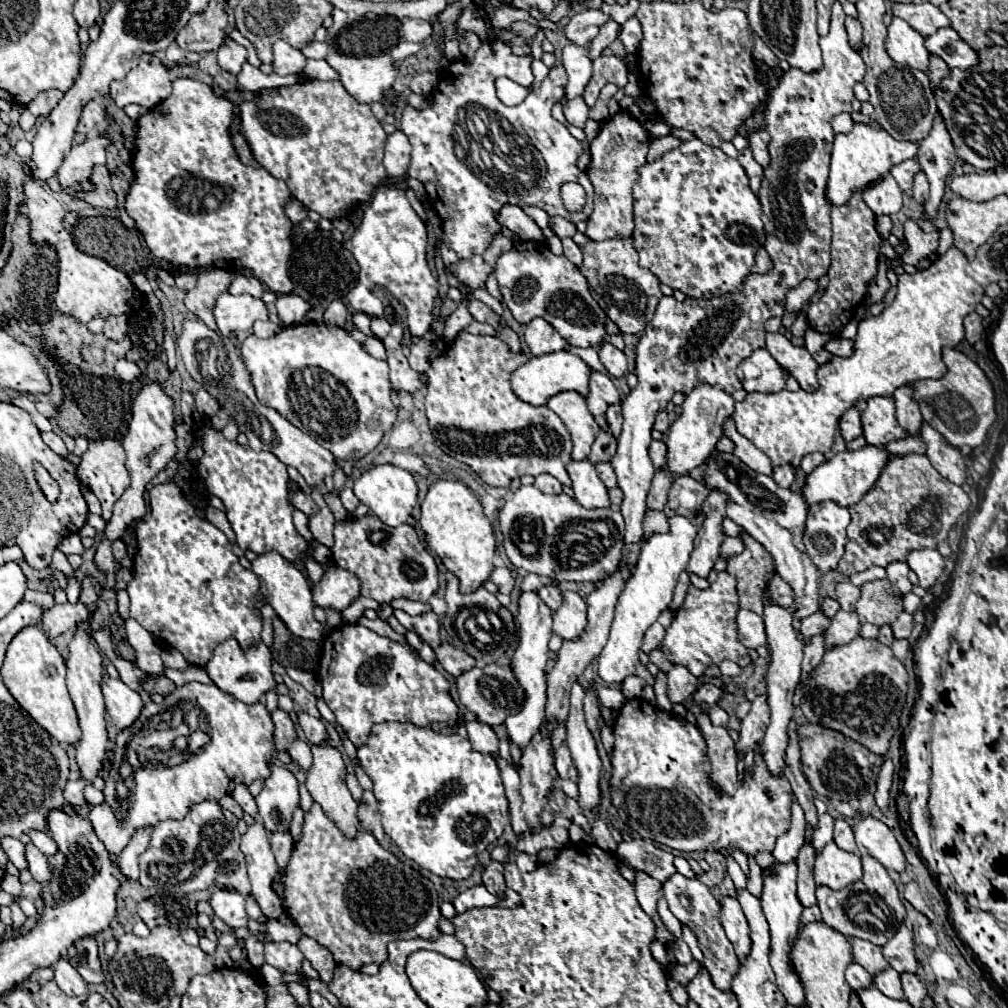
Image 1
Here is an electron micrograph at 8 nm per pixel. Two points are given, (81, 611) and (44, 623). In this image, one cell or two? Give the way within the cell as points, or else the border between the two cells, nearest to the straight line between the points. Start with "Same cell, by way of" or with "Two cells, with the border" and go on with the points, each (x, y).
Same cell, by way of (62, 612)

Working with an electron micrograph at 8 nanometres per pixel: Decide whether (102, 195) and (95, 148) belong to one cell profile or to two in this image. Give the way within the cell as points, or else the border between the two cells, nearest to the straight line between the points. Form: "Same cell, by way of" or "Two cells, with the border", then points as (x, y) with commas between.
Two cells, with the border (81, 188), (85, 190), (94, 189), (94, 185), (90, 181), (92, 167), (95, 167), (96, 165), (105, 165)

